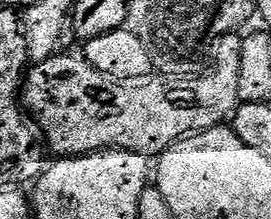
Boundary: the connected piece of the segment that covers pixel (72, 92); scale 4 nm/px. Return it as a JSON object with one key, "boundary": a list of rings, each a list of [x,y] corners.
{"boundary":[[[238,32],[226,33],[224,37],[220,37],[217,42],[217,50],[219,49],[219,62],[216,63],[215,69],[211,69],[208,73],[203,73],[200,77],[196,75],[184,75],[182,77],[165,77],[162,75],[152,75],[142,81],[117,81],[115,78],[105,75],[101,71],[97,71],[97,67],[93,67],[87,58],[82,55],[73,56],[70,52],[59,51],[55,56],[45,59],[44,61],[34,62],[26,70],[25,76],[21,82],[21,104],[28,114],[33,118],[39,127],[39,132],[45,142],[46,148],[55,152],[56,158],[64,157],[83,157],[86,153],[98,153],[101,149],[124,149],[125,151],[133,151],[139,153],[142,157],[148,159],[158,158],[159,154],[165,152],[170,145],[177,141],[183,140],[188,135],[196,133],[204,133],[206,129],[217,129],[224,124],[223,121],[232,116],[235,110],[239,108],[241,102],[238,97],[238,87],[241,78],[241,51],[243,37]]]}

